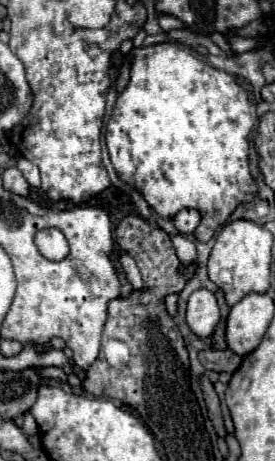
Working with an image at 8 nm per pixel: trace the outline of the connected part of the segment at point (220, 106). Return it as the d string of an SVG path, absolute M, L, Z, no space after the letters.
M156 43L156 45L150 45L150 47L140 47L140 49L132 49L130 53L130 59L132 59L132 71L130 71L130 83L128 87L118 95L118 101L114 105L114 111L110 115L110 121L106 125L106 145L108 145L108 151L110 151L110 159L112 159L112 165L114 169L118 171L118 175L132 187L136 187L144 199L148 201L148 205L160 215L160 217L174 217L180 209L198 209L204 213L202 217L202 223L198 225L194 237L196 241L210 241L214 237L214 233L224 227L228 223L228 217L230 213L240 205L240 203L246 203L246 201L252 201L256 199L256 193L258 193L258 185L256 185L256 179L250 175L250 161L248 161L248 151L250 151L250 133L256 125L256 107L250 103L246 91L234 81L234 77L226 71L220 71L208 63L204 63L202 59L194 57L184 45L178 45L178 43Z

